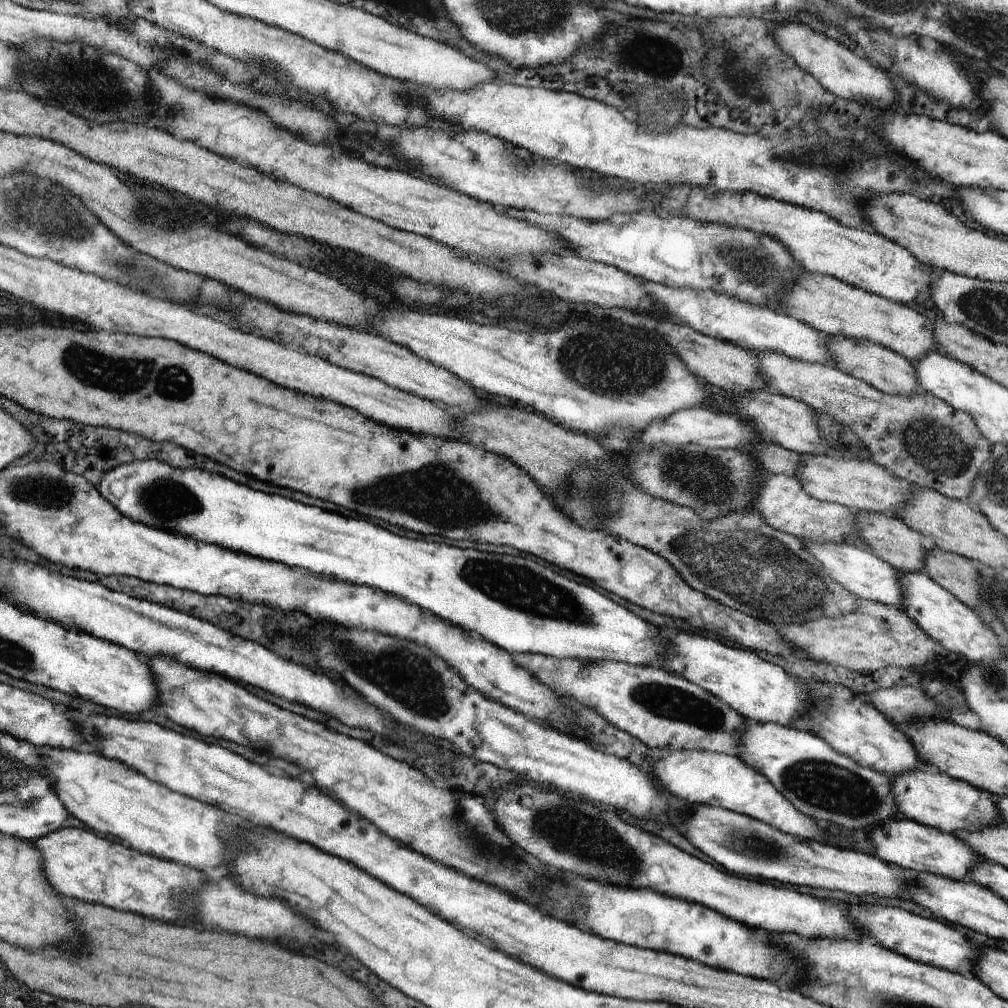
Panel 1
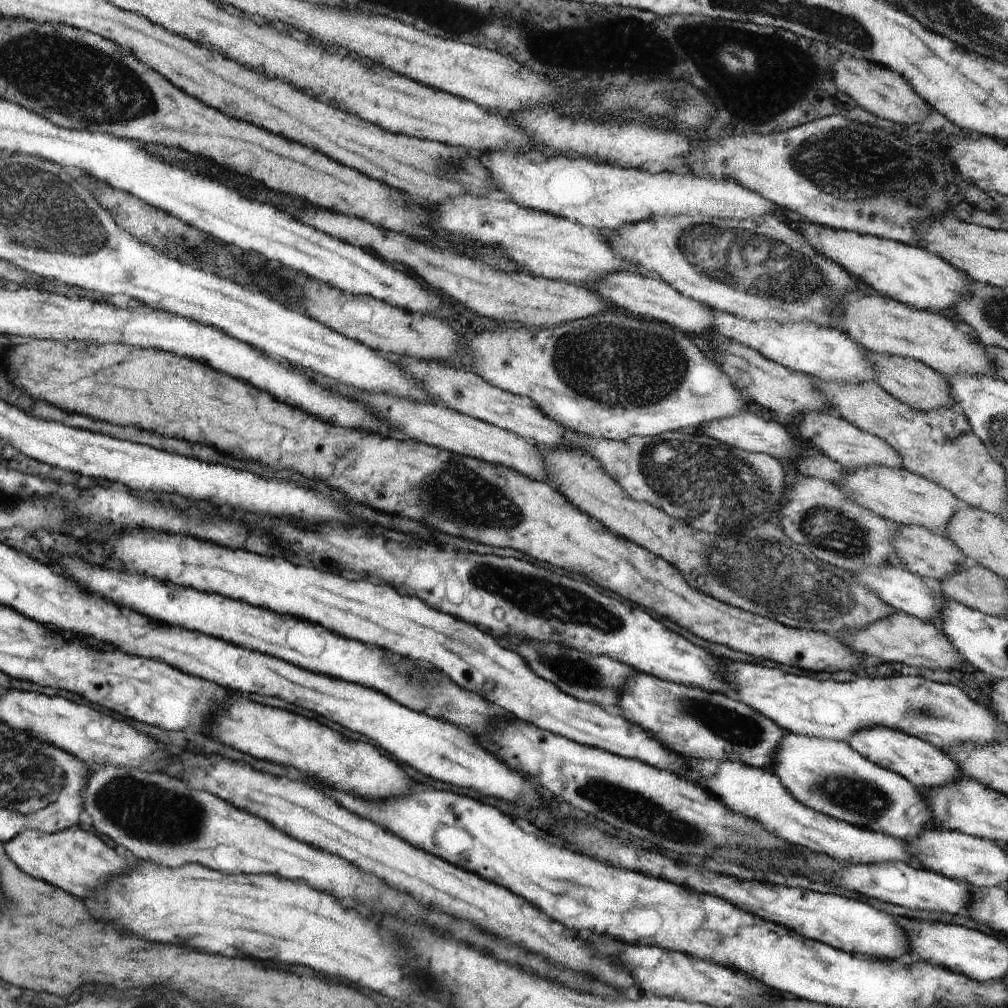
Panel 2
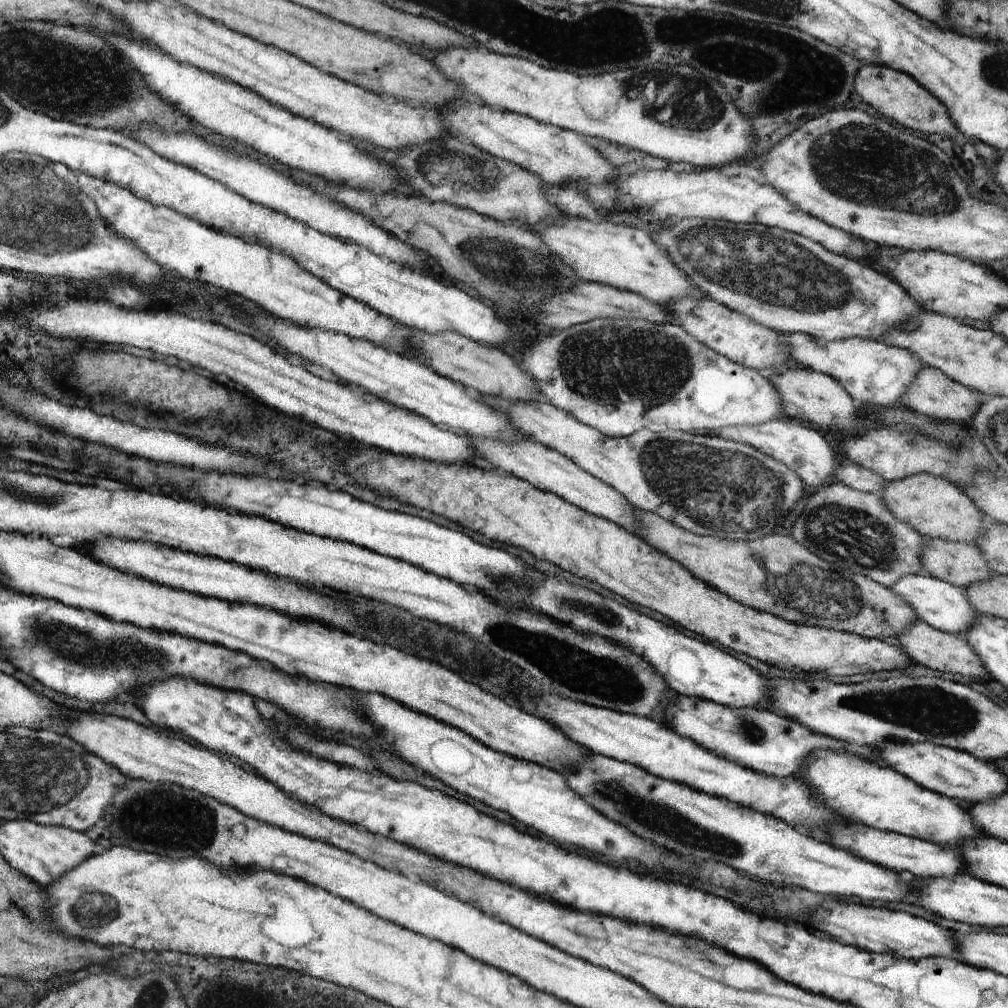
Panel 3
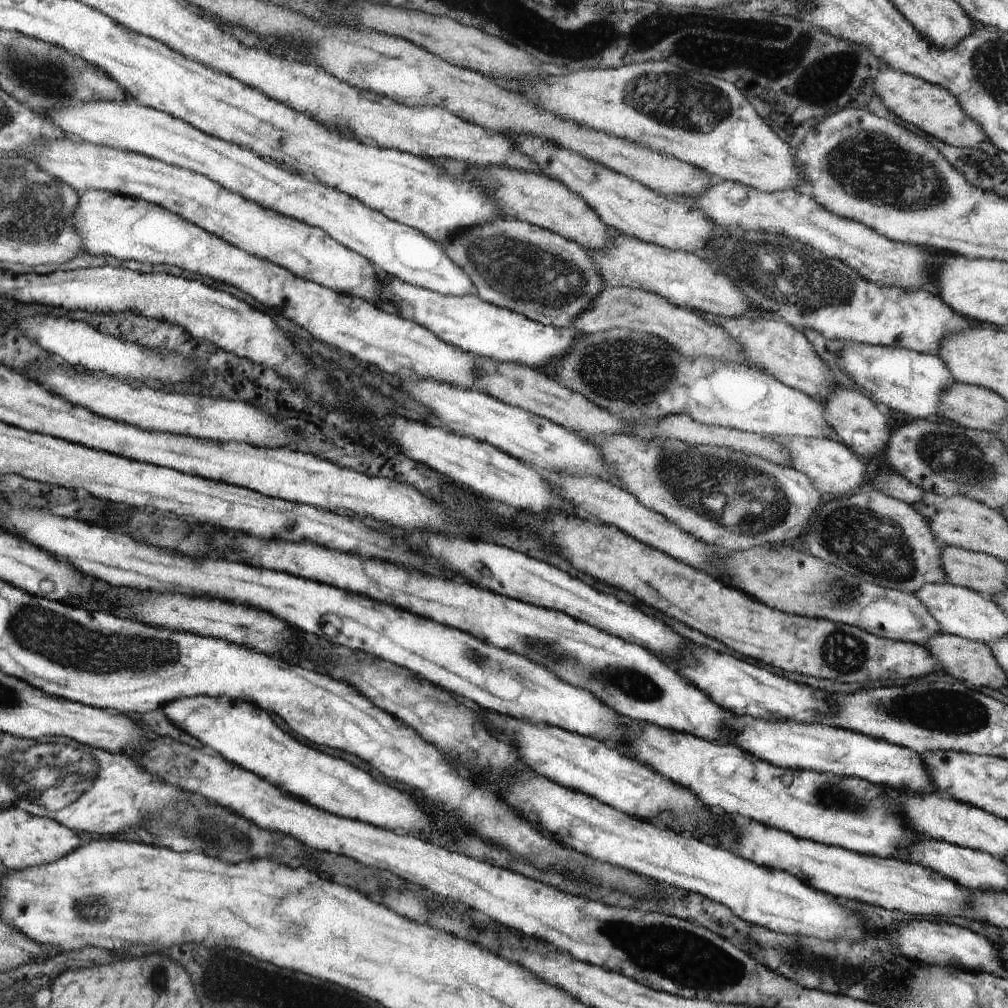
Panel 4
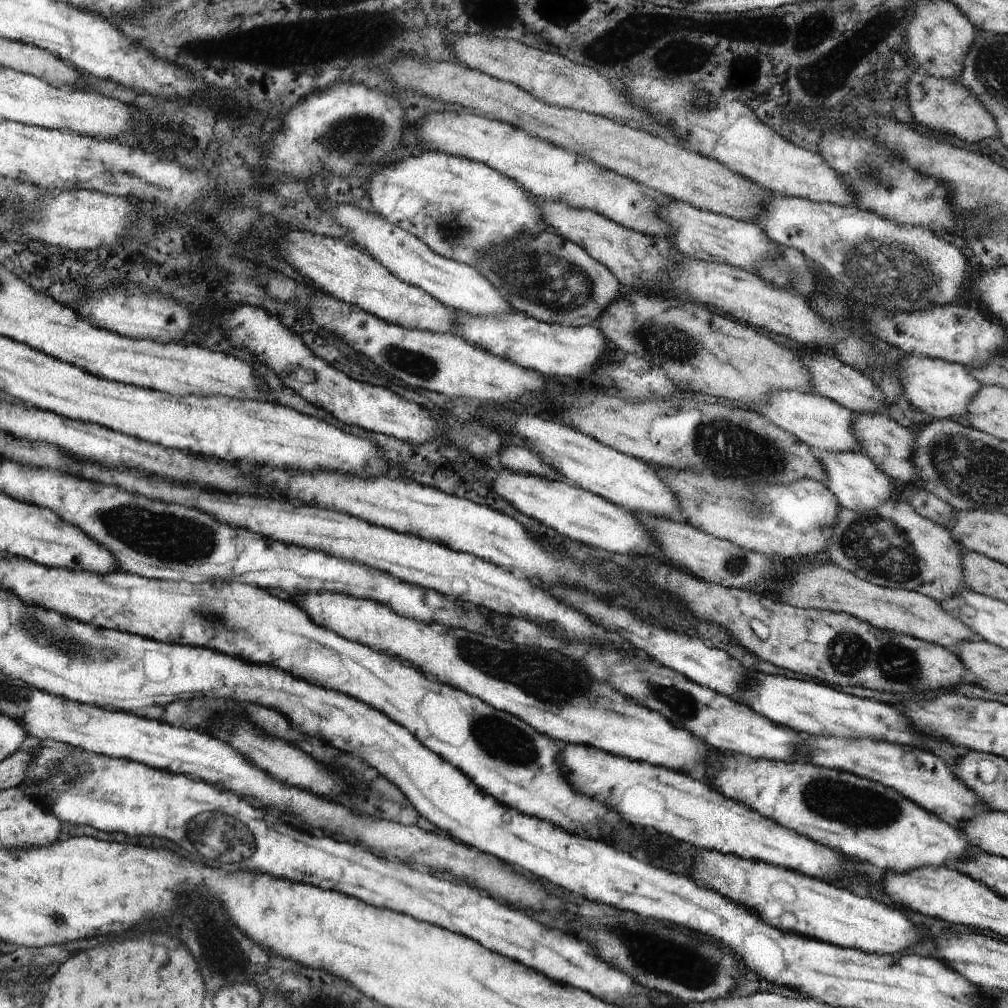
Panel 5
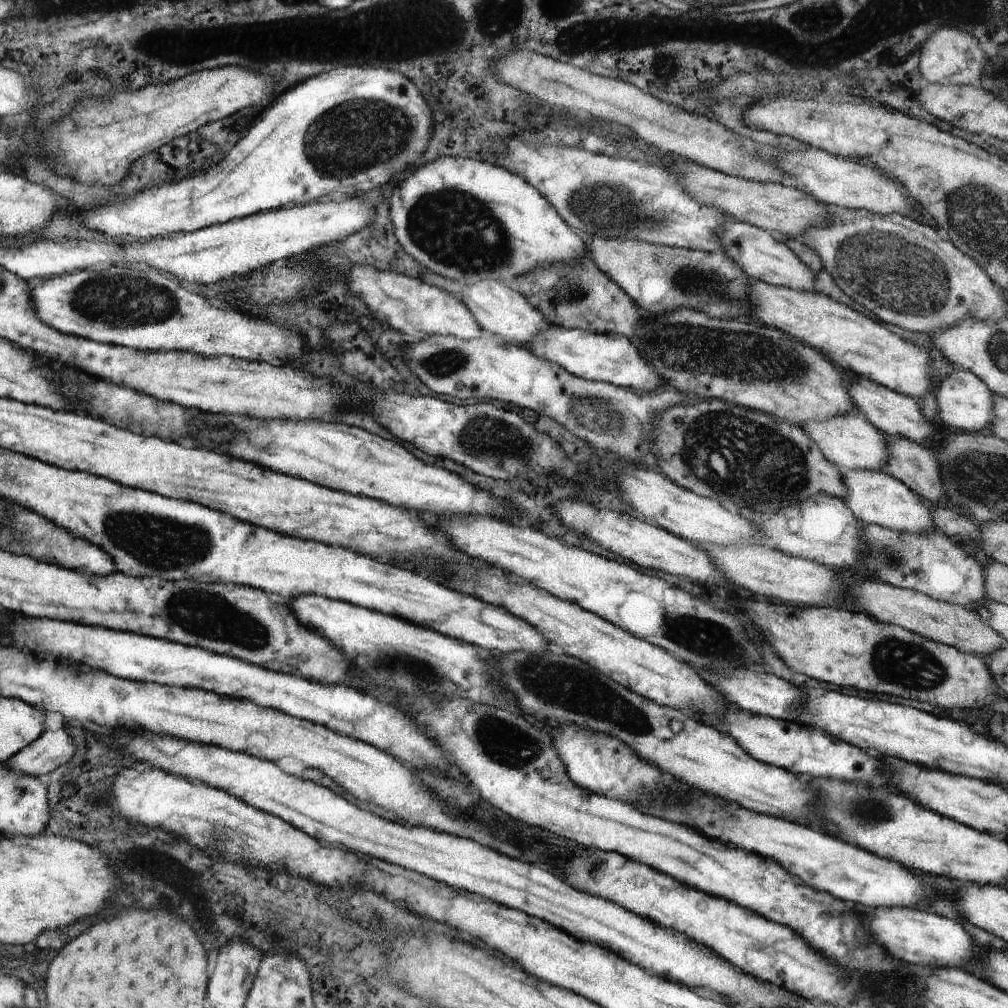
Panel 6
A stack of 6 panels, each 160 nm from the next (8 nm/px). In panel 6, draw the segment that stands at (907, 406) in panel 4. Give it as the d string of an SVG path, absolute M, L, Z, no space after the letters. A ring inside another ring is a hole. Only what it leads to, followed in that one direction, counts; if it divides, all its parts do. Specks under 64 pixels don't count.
M960 367L942 379L936 392L936 402L938 416L951 430L972 433L990 432L993 419L993 393L973 372Z

